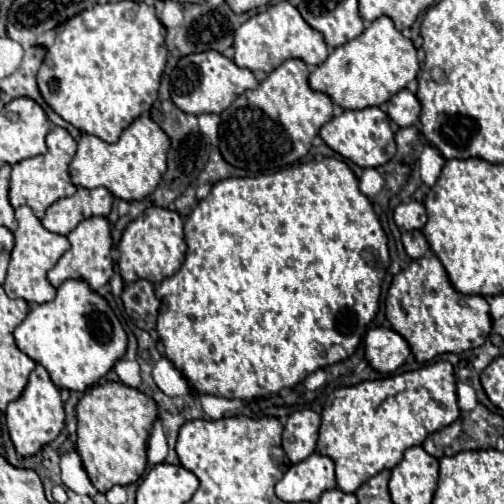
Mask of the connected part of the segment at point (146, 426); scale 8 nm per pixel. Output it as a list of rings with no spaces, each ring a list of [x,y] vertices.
[[[106,381],[84,393],[76,407],[78,439],[76,449],[82,457],[92,485],[106,493],[114,485],[128,485],[140,479],[146,469],[148,437],[156,421],[156,403],[142,391],[124,383]]]

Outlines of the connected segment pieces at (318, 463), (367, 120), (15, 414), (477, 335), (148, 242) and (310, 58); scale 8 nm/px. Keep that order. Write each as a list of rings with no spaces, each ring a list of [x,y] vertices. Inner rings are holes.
[[[316,451],[286,471],[286,475],[276,483],[276,495],[286,503],[316,503],[322,493],[334,487],[334,461]]]
[[[366,107],[360,111],[344,111],[340,117],[330,119],[322,129],[320,137],[342,157],[354,161],[360,167],[380,167],[388,163],[396,153],[394,133],[390,129],[390,117],[380,107]]]
[[[36,365],[36,369],[30,373],[28,383],[22,391],[22,395],[8,403],[6,407],[6,425],[10,431],[10,439],[16,447],[18,457],[28,457],[38,453],[46,443],[54,441],[60,431],[64,429],[64,403],[60,397],[60,389],[52,383],[48,371],[42,365]]]
[[[424,255],[394,275],[386,297],[386,317],[392,329],[410,343],[418,363],[428,363],[442,353],[464,353],[480,347],[492,333],[488,301],[482,295],[458,293],[436,255]]]
[[[148,207],[138,219],[134,219],[118,245],[120,259],[120,275],[126,283],[132,283],[136,279],[148,279],[152,283],[160,283],[162,279],[174,275],[186,253],[186,243],[184,243],[184,231],[182,231],[182,217],[178,211],[170,211],[164,207]]]
[[[290,1],[276,3],[266,11],[250,17],[234,35],[234,51],[236,51],[234,63],[238,67],[246,67],[250,71],[266,71],[266,73],[274,71],[286,59],[292,57],[302,59],[310,67],[320,65],[328,57],[328,45],[324,37],[316,33],[316,29],[312,29],[300,17],[300,11]]]

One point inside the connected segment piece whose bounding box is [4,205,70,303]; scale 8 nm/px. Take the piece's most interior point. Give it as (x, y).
(36, 251)

